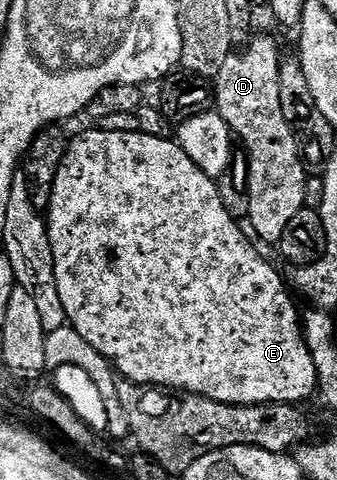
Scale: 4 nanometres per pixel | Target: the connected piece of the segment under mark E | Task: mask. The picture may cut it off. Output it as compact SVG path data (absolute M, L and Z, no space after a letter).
M93 126L93 127L91 127L91 128L93 128L93 129L91 129L91 130L90 130L90 132L85 132L85 133L83 133L83 134L82 134L82 136L77 136L77 137L75 137L75 138L73 138L73 137L72 137L72 139L70 139L70 140L69 140L69 141L68 141L68 152L67 152L67 153L66 153L66 155L65 155L65 157L64 157L64 158L63 158L63 160L62 160L62 164L61 164L61 165L60 165L60 166L59 166L59 168L58 168L58 176L57 176L57 177L56 177L56 178L55 178L55 180L54 180L54 184L53 184L53 193L52 193L52 194L51 194L51 198L50 198L50 206L49 206L49 209L48 209L48 211L47 211L47 223L48 223L48 228L49 228L49 236L50 236L50 244L51 244L51 250L52 250L52 251L53 251L53 252L54 252L54 268L55 268L55 282L57 282L57 283L58 283L58 290L59 290L59 294L60 294L60 295L61 295L61 298L62 298L62 300L63 300L63 308L64 308L64 310L65 310L65 311L66 311L66 318L67 318L67 321L68 321L68 323L69 323L69 324L70 324L70 325L71 325L71 326L72 326L72 328L74 328L74 330L76 330L76 331L77 331L77 332L78 332L78 333L79 333L79 334L83 334L83 338L87 338L87 342L91 342L91 346L95 346L95 350L99 350L99 354L103 354L103 355L104 355L104 356L105 356L105 358L106 358L106 360L108 360L108 361L109 361L109 363L110 363L110 364L112 364L112 365L113 365L113 367L114 367L114 369L116 369L116 371L117 371L117 372L118 372L118 373L120 373L120 375L121 375L121 376L122 376L122 377L124 377L124 379L127 379L127 380L133 380L133 381L135 381L135 382L136 382L136 384L141 384L141 385L144 385L144 386L160 386L160 387L161 387L161 388L162 388L162 389L165 389L165 390L176 390L176 391L177 391L177 392L193 392L193 393L195 393L195 395L196 395L196 396L206 396L206 397L207 397L207 398L211 398L211 399L212 399L212 400L214 400L214 401L215 401L215 402L219 402L219 403L220 403L220 404L296 404L296 405L300 405L300 404L301 404L301 403L302 403L302 402L305 402L305 401L301 401L301 400L305 400L305 399L307 399L307 398L308 398L308 396L309 396L309 395L311 395L311 394L312 394L312 392L313 392L313 395L314 395L314 393L316 393L316 392L317 392L317 391L318 391L318 387L317 387L317 367L316 367L316 366L315 366L315 362L314 362L314 361L313 361L313 359L312 359L312 358L311 358L311 354L310 354L310 353L309 353L309 351L308 351L308 350L307 350L307 346L306 346L306 345L305 345L305 337L304 337L304 335L303 335L303 324L302 324L302 321L301 321L301 320L300 320L300 319L299 319L299 312L298 312L298 316L297 316L297 308L296 308L296 306L295 306L295 305L293 305L293 300L292 300L292 298L291 298L291 297L289 297L289 292L288 292L288 290L287 290L287 289L285 289L285 280L284 280L284 278L283 278L283 277L281 277L281 276L280 276L280 274L279 274L279 273L277 273L277 272L276 272L276 270L275 270L275 269L273 269L273 268L272 268L272 266L271 266L271 265L269 265L269 264L268 264L268 262L267 262L267 261L265 261L265 260L264 260L264 258L263 258L263 257L261 257L261 256L260 256L260 254L259 254L259 253L257 253L257 248L256 248L256 246L255 246L255 245L253 245L253 244L252 244L252 242L251 242L251 241L249 241L249 240L248 240L248 238L247 238L247 237L245 237L245 236L244 236L244 234L243 234L243 233L241 233L241 227L242 227L242 225L241 225L241 224L240 224L240 223L238 223L238 221L236 221L236 220L234 220L234 219L233 219L233 215L232 215L232 214L231 214L231 213L230 213L230 212L229 212L229 211L228 211L228 210L227 210L227 206L223 206L223 198L222 198L222 197L221 197L221 195L220 195L220 194L219 194L219 190L218 190L218 189L217 189L217 181L216 181L216 180L212 180L212 178L210 178L210 176L208 176L208 175L207 175L207 174L203 174L203 170L199 170L199 166L195 166L195 162L191 162L191 158L187 158L187 154L186 154L186 153L185 153L185 151L183 151L183 149L182 149L182 148L180 148L180 147L179 147L179 146L178 146L178 144L177 144L177 141L176 141L176 139L173 139L173 138L166 138L166 137L165 137L165 136L152 136L152 135L151 135L151 134L139 134L139 133L138 133L138 132L106 132L106 131L105 131L105 129L104 129L104 128L102 128L102 127L100 127L100 126Z

